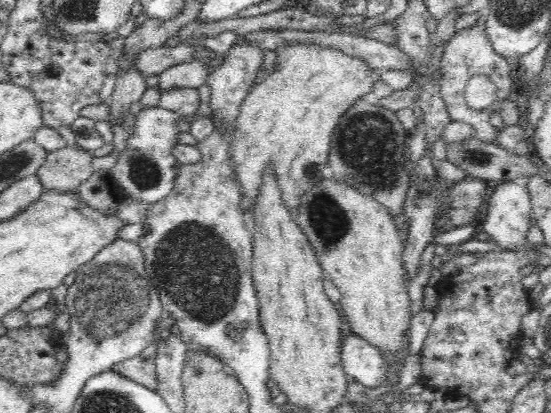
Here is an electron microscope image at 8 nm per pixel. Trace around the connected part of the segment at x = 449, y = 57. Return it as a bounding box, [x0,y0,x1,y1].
[440,18,514,143]

